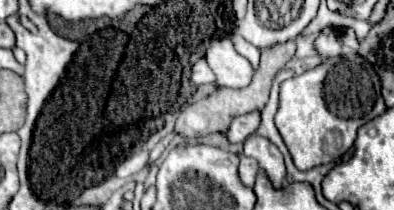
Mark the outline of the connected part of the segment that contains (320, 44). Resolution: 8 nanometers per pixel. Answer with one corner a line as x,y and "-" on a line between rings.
326,26
320,30
318,38
314,40
314,50
322,60
334,58
342,54
342,42
340,42
340,30
336,26

